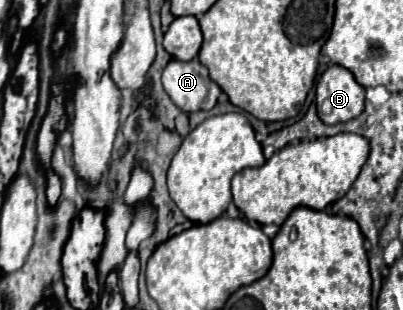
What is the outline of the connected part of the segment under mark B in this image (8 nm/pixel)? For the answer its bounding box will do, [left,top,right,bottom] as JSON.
[316,66,364,124]

